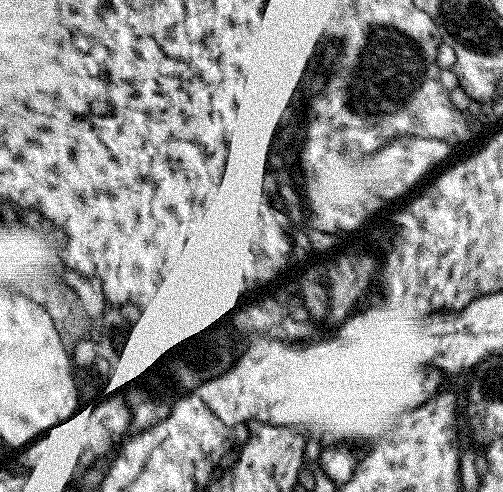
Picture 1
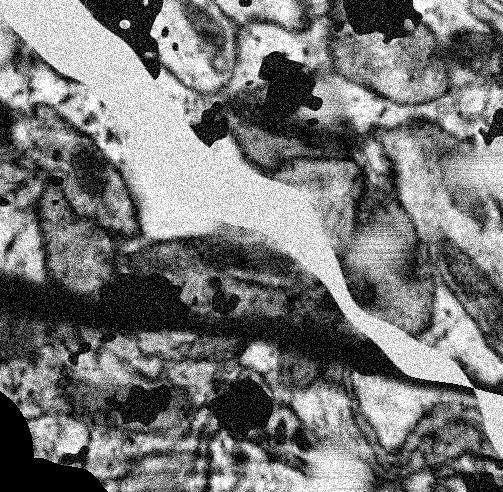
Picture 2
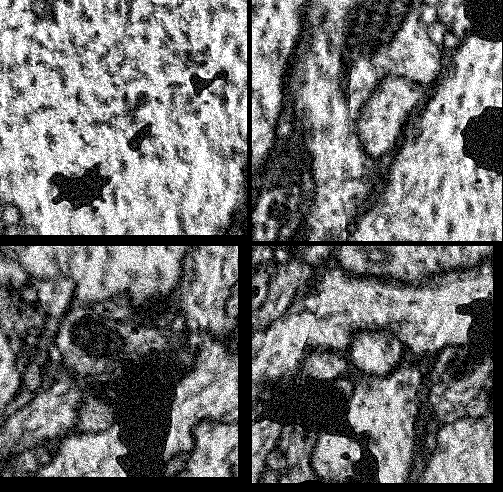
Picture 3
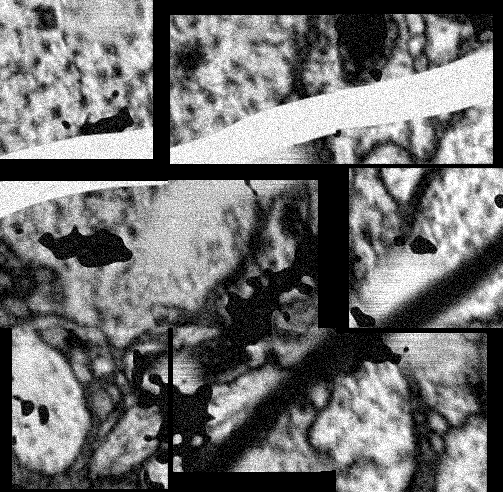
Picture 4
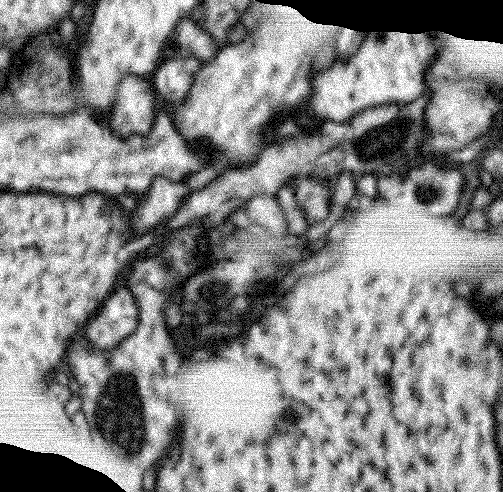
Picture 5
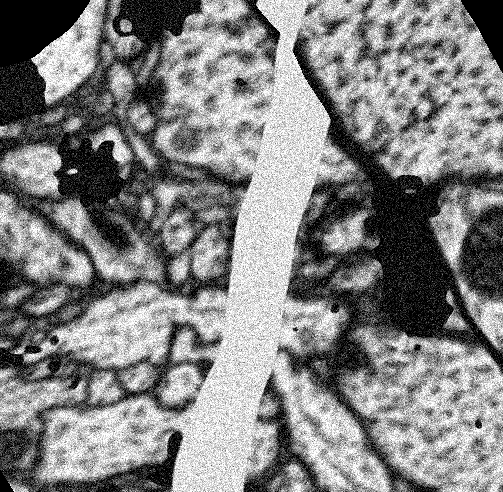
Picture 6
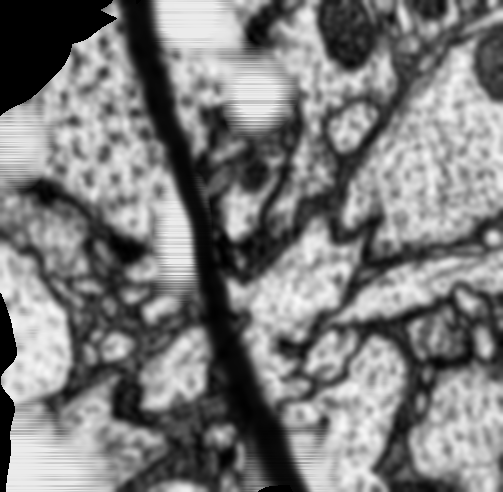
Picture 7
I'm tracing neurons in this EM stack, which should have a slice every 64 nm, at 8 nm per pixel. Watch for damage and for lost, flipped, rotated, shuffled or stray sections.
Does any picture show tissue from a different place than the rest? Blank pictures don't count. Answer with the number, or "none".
2

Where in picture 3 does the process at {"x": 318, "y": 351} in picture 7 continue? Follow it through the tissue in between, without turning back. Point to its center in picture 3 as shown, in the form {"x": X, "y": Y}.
{"x": 375, "y": 353}

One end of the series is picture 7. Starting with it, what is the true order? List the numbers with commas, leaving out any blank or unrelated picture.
7, 6, 5, 4, 3, 1

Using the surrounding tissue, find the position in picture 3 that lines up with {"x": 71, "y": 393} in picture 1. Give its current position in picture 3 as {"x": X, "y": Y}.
{"x": 13, "y": 381}

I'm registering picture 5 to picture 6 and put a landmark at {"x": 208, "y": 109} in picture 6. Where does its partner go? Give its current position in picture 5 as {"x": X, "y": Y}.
{"x": 378, "y": 302}

